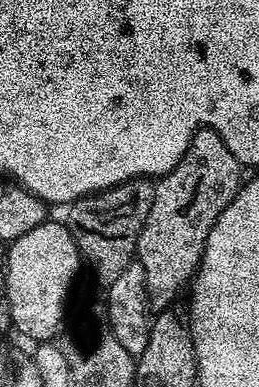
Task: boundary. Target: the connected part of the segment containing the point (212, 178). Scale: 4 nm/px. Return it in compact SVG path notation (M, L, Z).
M202 128L193 134L187 152L183 152L179 164L175 164L175 168L171 168L171 172L162 174L156 179L151 200L151 212L147 212L147 220L137 237L135 255L136 261L141 263L143 272L147 276L149 305L154 311L168 311L172 307L169 305L172 304L173 297L184 286L186 289L187 283L197 273L207 244L207 236L211 232L215 220L219 220L223 208L227 208L227 204L231 204L231 200L243 185L241 173L243 173L241 161L233 155L231 148L227 148L225 141L212 128Z

